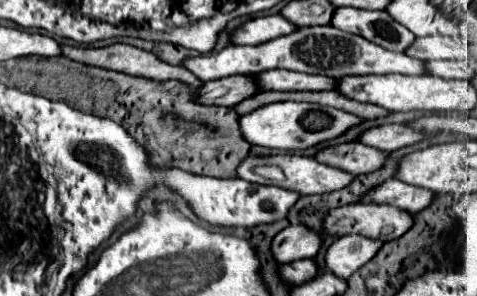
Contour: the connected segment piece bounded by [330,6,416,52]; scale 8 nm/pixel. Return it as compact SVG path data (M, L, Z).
M342 6L334 10L334 20L330 24L392 52L404 52L416 38L384 10L358 10Z

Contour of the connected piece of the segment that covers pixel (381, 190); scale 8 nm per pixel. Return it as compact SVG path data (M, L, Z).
M386 180L374 188L370 188L366 194L360 196L360 204L390 204L390 206L398 206L410 214L420 212L422 208L426 208L434 198L434 192L428 192L426 188L418 188L418 186L410 186L404 184L400 180Z

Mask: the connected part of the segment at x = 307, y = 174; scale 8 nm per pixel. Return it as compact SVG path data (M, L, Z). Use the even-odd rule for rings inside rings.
M274 154L274 156L246 156L246 160L242 160L242 164L238 164L236 168L236 174L238 178L246 180L246 182L260 182L260 184L274 184L274 186L280 186L280 188L286 188L286 190L292 190L292 192L298 192L298 194L324 194L324 192L332 192L332 190L338 190L338 188L344 188L346 184L350 184L350 180L354 178L352 174L348 172L342 172L338 168L332 168L332 166L326 166L326 164L320 164L308 156L296 156L296 154ZM256 164L276 164L282 168L284 172L284 180L282 182L272 182L272 180L262 180L258 176L254 176L250 172L252 166Z

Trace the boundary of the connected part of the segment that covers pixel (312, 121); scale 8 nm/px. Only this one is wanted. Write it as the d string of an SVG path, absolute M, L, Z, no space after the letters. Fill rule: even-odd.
M274 102L244 116L238 116L240 132L250 144L280 148L280 150L298 150L298 148L316 146L346 132L350 126L358 122L362 122L362 118L354 114L320 104L308 104L308 102Z

